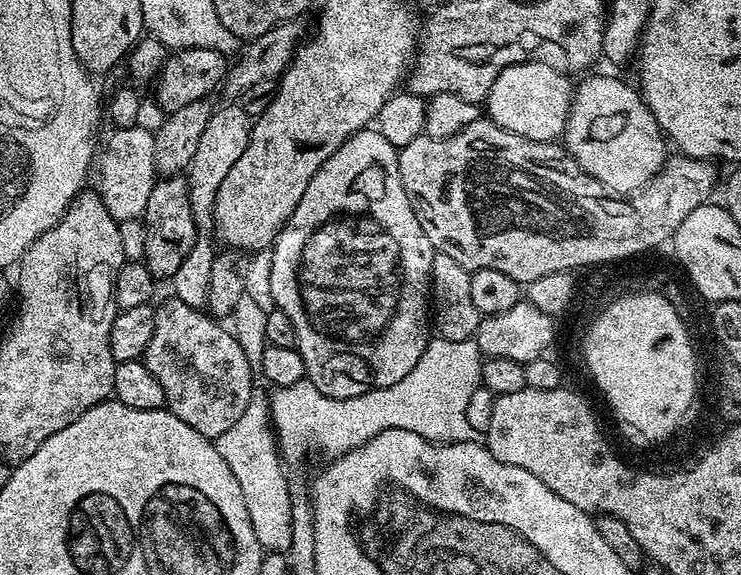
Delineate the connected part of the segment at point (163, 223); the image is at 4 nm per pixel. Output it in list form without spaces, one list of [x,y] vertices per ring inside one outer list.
[[[183,175],[157,179],[150,202],[146,202],[142,224],[148,227],[144,232],[143,263],[147,264],[153,276],[171,278],[178,266],[182,266],[182,258],[190,254],[190,246],[194,246],[196,241],[194,214],[190,214],[188,181]]]

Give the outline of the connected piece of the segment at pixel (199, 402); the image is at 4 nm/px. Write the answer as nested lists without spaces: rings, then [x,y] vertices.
[[[175,298],[157,303],[155,310],[154,334],[142,357],[146,370],[150,370],[154,378],[158,378],[167,411],[182,418],[186,426],[194,426],[194,430],[198,430],[198,434],[202,434],[207,440],[215,442],[219,436],[226,434],[226,430],[230,430],[230,426],[234,426],[234,422],[238,422],[242,410],[246,410],[246,406],[252,401],[254,373],[246,355],[243,354],[233,333],[227,327],[224,329],[220,325],[223,323],[207,311],[186,306],[186,302]]]

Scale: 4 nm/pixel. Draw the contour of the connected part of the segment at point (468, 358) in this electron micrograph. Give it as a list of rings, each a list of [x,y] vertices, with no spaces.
[[[429,339],[422,358],[418,358],[418,366],[402,378],[402,382],[394,382],[394,386],[386,386],[378,390],[370,390],[366,394],[358,394],[354,398],[330,398],[318,390],[307,378],[294,382],[294,386],[276,388],[270,396],[270,413],[274,431],[278,437],[278,447],[289,461],[300,460],[307,454],[308,448],[317,448],[325,452],[325,457],[345,456],[350,450],[362,448],[364,443],[382,430],[410,430],[427,440],[438,444],[454,442],[479,441],[482,433],[474,430],[470,422],[466,422],[466,405],[470,402],[470,394],[481,387],[480,365],[482,357],[475,339],[442,340]]]

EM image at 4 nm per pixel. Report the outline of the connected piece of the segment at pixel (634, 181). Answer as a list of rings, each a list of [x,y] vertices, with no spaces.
[[[585,75],[580,85],[575,85],[568,105],[568,125],[562,133],[563,147],[567,148],[568,155],[575,158],[578,166],[590,178],[598,178],[608,187],[612,194],[639,193],[656,177],[664,166],[666,151],[666,137],[658,126],[656,116],[648,108],[648,101],[640,95],[635,87],[632,88],[624,80],[616,76],[588,76]]]

